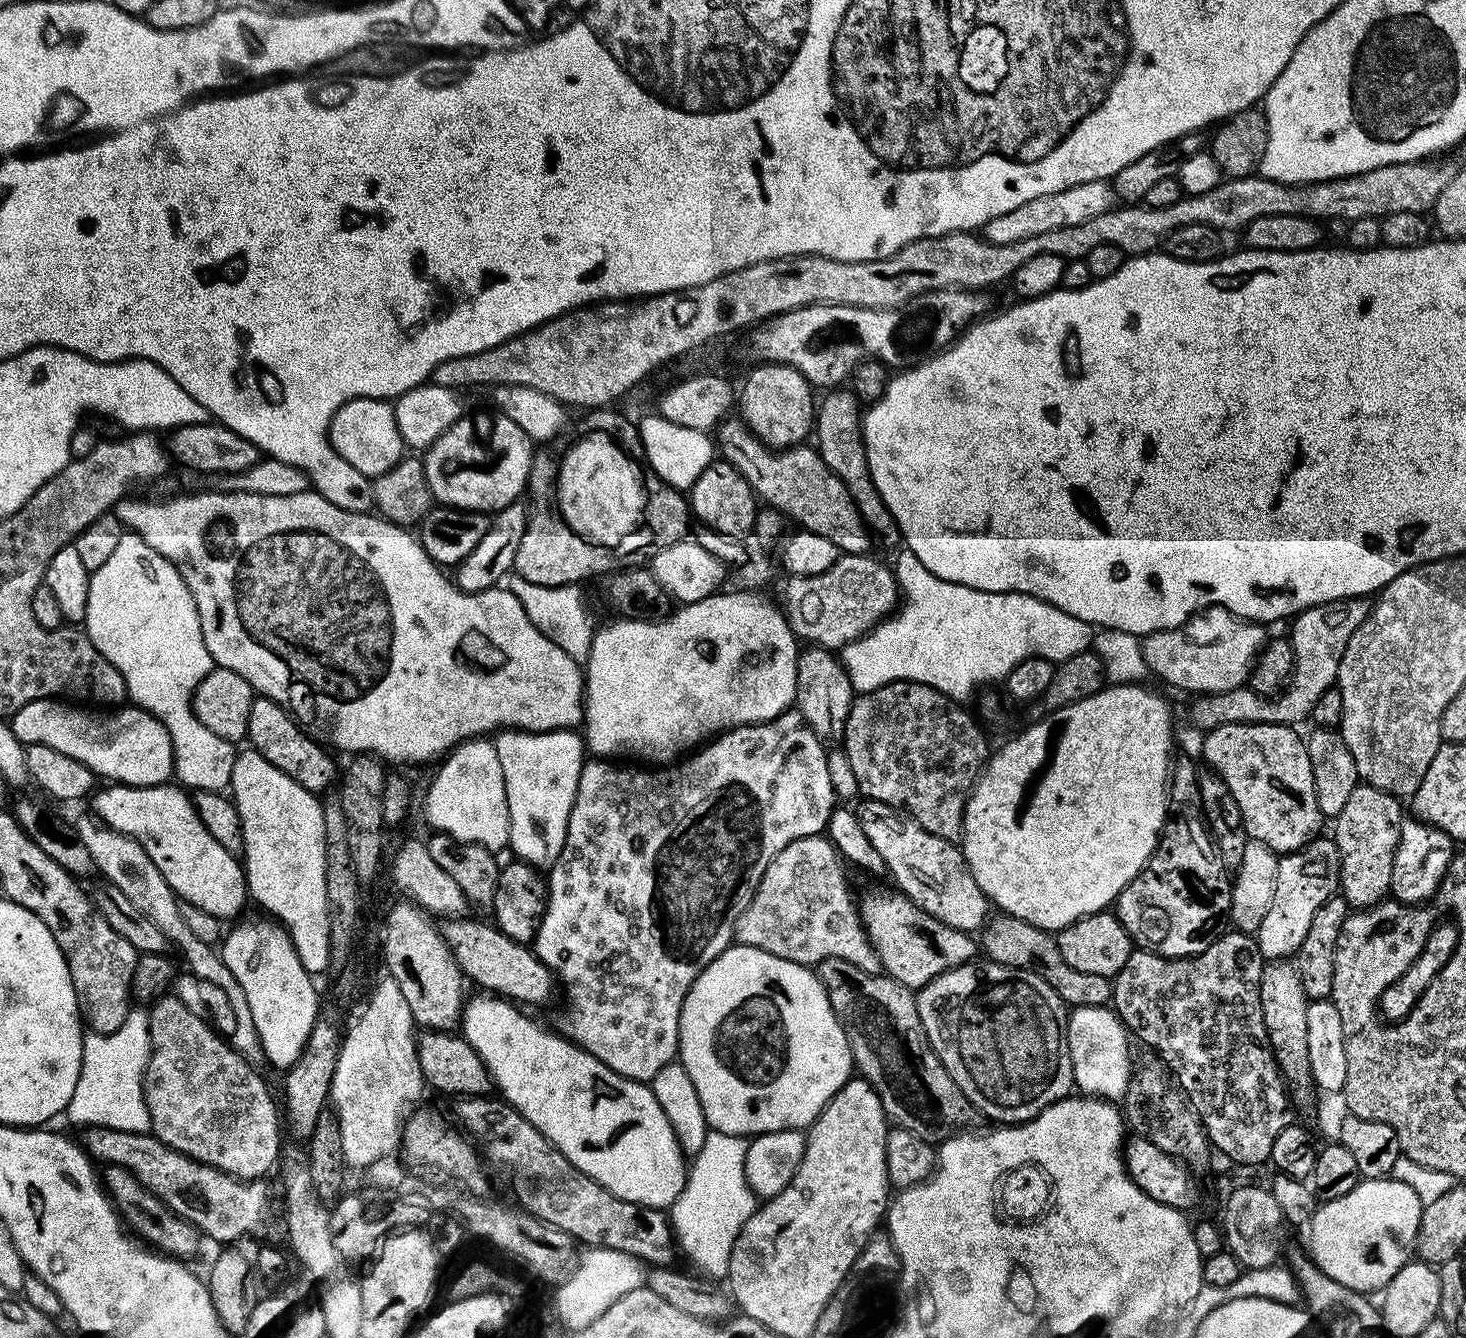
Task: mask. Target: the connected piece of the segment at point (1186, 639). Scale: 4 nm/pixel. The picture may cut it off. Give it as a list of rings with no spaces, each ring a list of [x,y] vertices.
[[[1219,606],[1205,608],[1189,616],[1182,626],[1143,637],[1142,658],[1146,658],[1149,673],[1172,688],[1196,692],[1192,694],[1229,692],[1247,685],[1256,658],[1266,643],[1264,628],[1263,623],[1242,620]]]

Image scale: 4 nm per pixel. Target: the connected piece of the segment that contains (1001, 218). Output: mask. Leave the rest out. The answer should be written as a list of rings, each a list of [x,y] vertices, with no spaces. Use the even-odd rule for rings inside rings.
[[[1108,180],[1082,182],[1078,186],[1070,186],[1070,190],[1058,190],[1058,194],[1030,198],[1030,202],[1022,202],[1018,210],[1009,210],[1007,214],[998,214],[998,218],[990,218],[990,222],[984,224],[982,235],[991,244],[1006,246],[1006,242],[1022,242],[1022,238],[1034,238],[1050,230],[1062,230],[1062,226],[1078,226],[1078,222],[1086,222],[1086,218],[1098,218],[1098,214],[1106,214],[1113,206],[1114,193]]]

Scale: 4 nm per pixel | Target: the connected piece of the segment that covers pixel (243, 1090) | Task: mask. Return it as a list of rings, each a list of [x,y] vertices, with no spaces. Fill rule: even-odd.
[[[164,994],[151,1005],[150,1015],[148,1017],[148,1033],[152,1043],[152,1056],[148,1059],[148,1065],[144,1071],[144,1101],[146,1110],[150,1114],[151,1133],[157,1136],[166,1146],[181,1152],[192,1160],[197,1160],[202,1164],[208,1164],[211,1168],[234,1176],[237,1180],[259,1180],[267,1177],[267,1172],[276,1164],[276,1159],[280,1156],[280,1124],[282,1128],[282,1116],[278,1111],[278,1100],[272,1097],[272,1092],[268,1089],[268,1084],[262,1077],[256,1073],[257,1069],[242,1054],[235,1052],[231,1043],[224,1040],[216,1033],[217,1029],[211,1024],[207,1024],[194,1010],[186,1010],[182,1002],[175,994]]]

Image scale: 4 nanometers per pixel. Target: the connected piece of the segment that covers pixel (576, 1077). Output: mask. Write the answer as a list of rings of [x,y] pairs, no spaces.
[[[492,994],[476,995],[480,996],[473,1000],[471,997],[464,1005],[462,1035],[482,1058],[498,1092],[500,1088],[499,1095],[519,1110],[574,1167],[610,1190],[610,1194],[642,1206],[671,1209],[684,1189],[686,1157],[651,1087],[614,1074],[586,1049],[555,1031],[539,1028],[530,1017],[520,1013],[523,1011],[515,1003]]]

